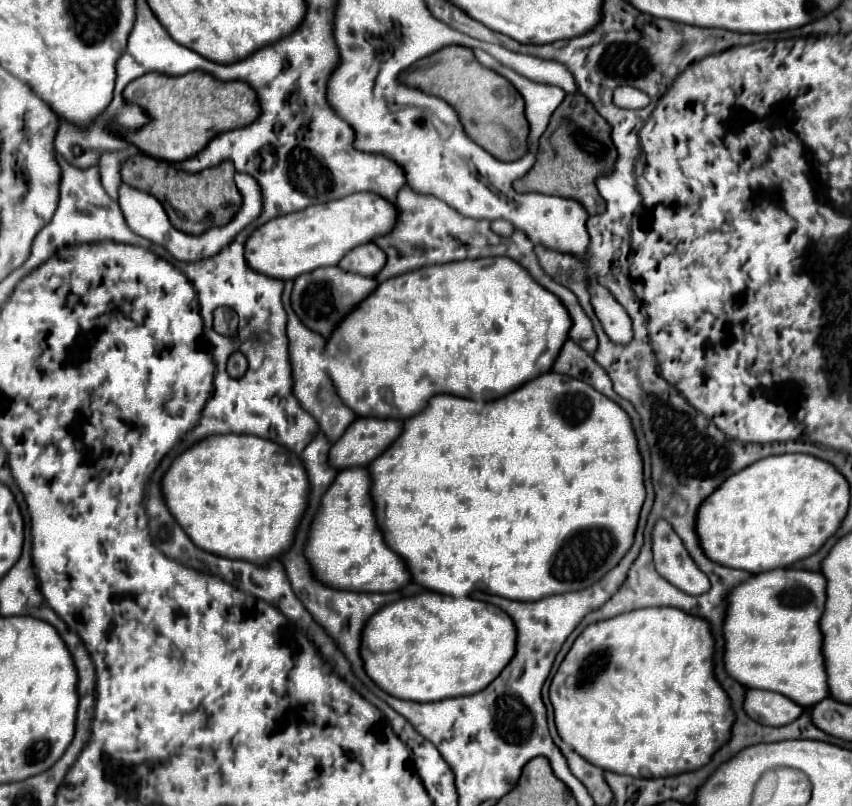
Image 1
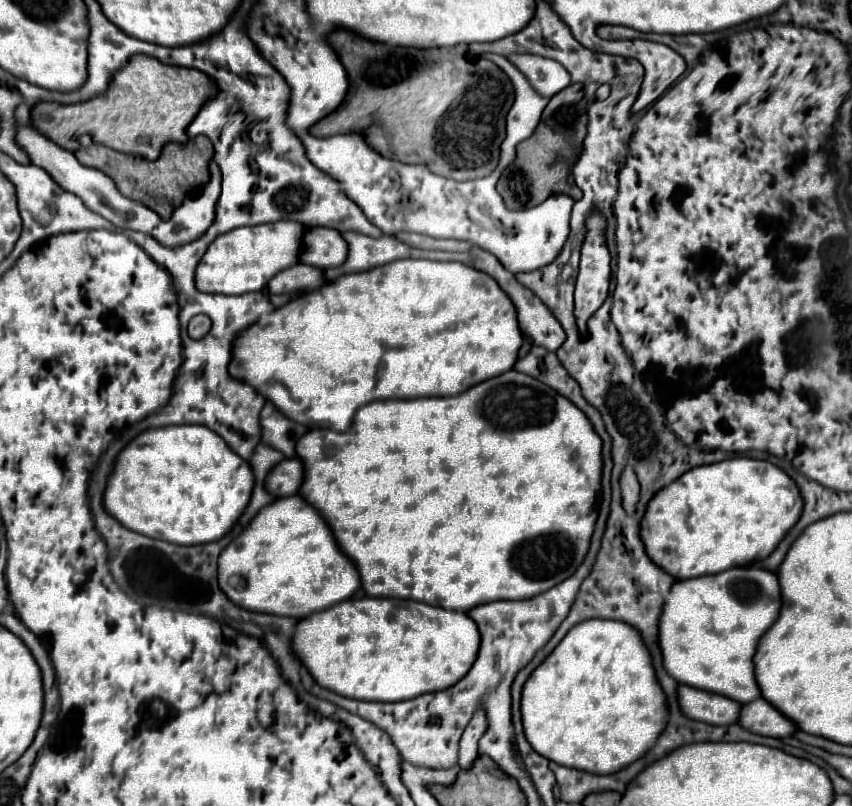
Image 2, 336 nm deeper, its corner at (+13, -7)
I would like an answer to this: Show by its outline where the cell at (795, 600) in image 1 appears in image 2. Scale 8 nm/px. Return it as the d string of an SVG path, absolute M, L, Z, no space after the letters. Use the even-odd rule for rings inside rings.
M733 567L717 575L677 581L659 617L663 667L679 683L699 687L739 703L759 697L753 657L755 641L779 613L779 581L759 567Z

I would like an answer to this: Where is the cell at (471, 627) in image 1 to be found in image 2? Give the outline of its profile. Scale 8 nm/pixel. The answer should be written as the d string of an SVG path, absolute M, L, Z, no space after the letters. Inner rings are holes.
M361 597L299 619L293 629L291 649L315 681L337 695L361 701L405 701L455 685L477 657L479 631L467 613L415 601Z

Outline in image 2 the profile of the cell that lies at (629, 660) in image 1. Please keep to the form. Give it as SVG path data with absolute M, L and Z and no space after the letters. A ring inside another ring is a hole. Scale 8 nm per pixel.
M587 619L587 621L571 627L569 633L561 639L561 643L549 653L549 657L543 659L543 663L525 681L523 693L521 693L521 719L523 719L523 731L525 731L527 741L545 759L555 761L563 767L567 765L567 767L575 767L581 771L607 775L607 773L615 773L615 771L621 771L623 767L631 765L635 759L639 759L643 753L647 753L647 749L653 747L657 735L661 735L661 731L667 723L667 707L665 707L663 689L659 687L659 683L655 679L655 671L651 667L649 651L647 651L647 647L643 647L643 643L639 643L639 635L635 635L635 629L627 627L625 623L615 623L611 619L605 619L605 621L603 619Z

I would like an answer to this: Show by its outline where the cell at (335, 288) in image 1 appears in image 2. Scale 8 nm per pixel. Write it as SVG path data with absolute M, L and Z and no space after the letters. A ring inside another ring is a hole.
M295 263L283 271L279 271L269 283L269 293L295 293L295 291L313 291L315 287L321 287L325 283L323 271L311 265Z

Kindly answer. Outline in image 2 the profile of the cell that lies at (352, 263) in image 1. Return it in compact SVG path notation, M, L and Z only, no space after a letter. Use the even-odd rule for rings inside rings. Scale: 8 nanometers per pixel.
M307 227L305 229L299 263L307 263L319 269L329 269L329 267L339 267L345 259L347 259L347 243L339 235L339 231L331 231L329 227Z

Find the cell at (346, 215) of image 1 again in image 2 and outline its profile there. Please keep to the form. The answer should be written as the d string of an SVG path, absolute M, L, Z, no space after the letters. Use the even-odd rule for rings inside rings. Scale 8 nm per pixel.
M267 223L253 227L239 227L225 235L219 235L199 261L195 269L195 287L201 293L225 293L225 295L243 295L251 291L263 291L271 279L283 267L297 263L299 255L299 235L303 227L297 223Z

